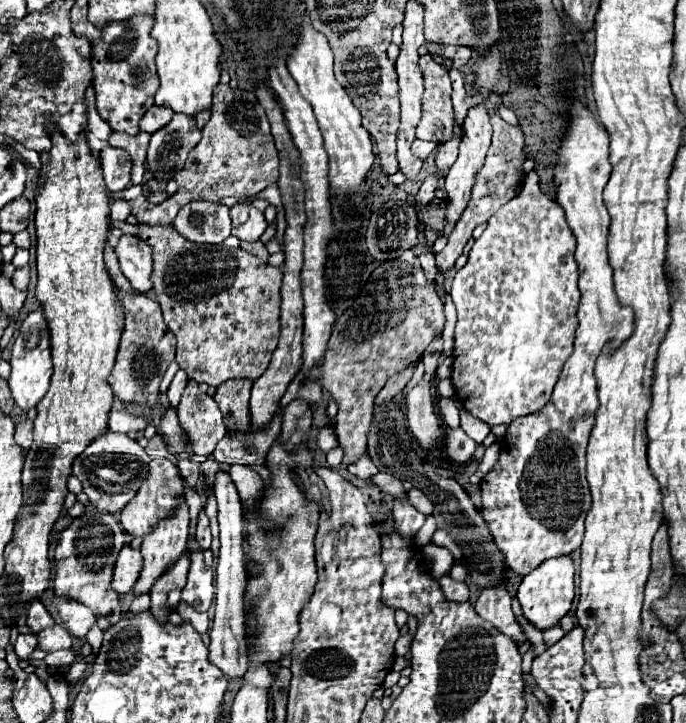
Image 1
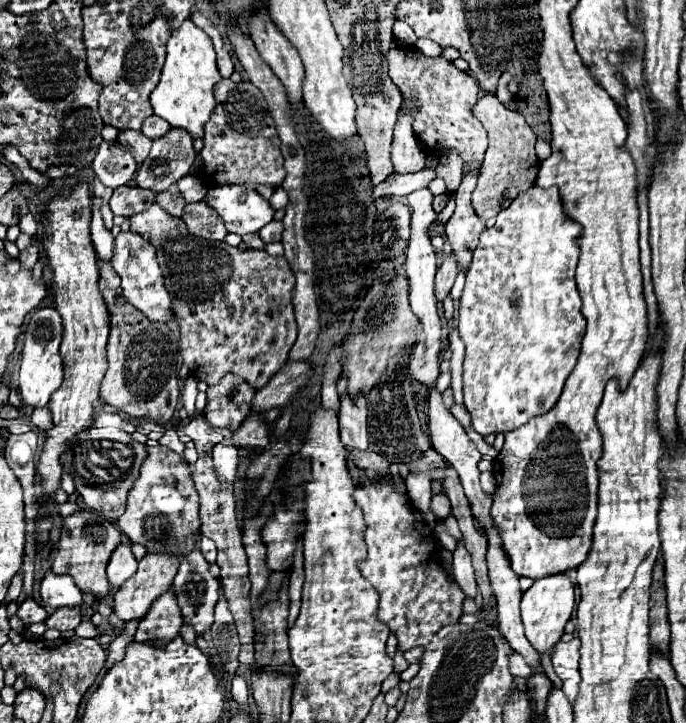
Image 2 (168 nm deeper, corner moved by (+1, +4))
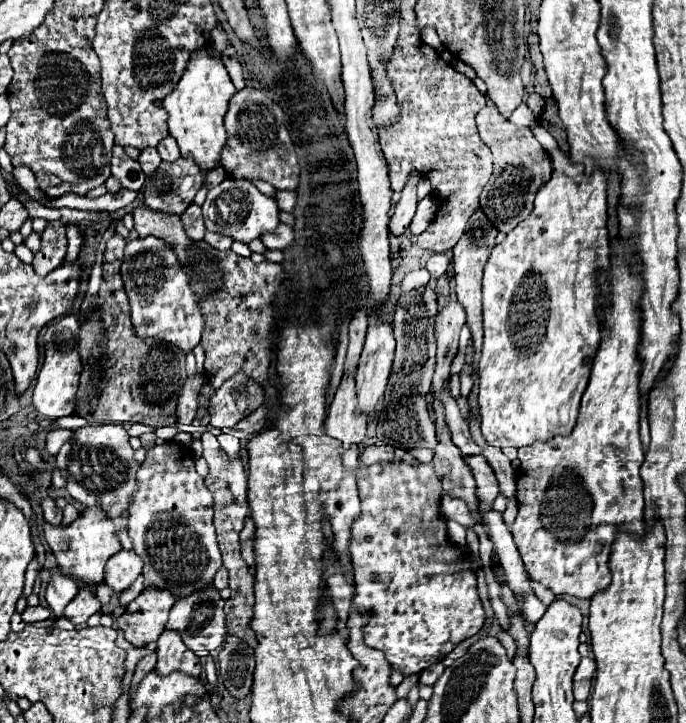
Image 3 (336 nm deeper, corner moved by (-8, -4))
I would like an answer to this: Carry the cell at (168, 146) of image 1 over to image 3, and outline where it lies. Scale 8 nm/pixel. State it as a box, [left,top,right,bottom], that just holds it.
[144,157,202,215]

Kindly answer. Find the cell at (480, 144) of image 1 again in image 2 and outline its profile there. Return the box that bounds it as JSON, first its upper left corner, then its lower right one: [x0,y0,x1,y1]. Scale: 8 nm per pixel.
[445,169,485,269]

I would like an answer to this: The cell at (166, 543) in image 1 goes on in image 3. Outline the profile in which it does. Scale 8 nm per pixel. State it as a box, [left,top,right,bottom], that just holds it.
[118,589,174,647]

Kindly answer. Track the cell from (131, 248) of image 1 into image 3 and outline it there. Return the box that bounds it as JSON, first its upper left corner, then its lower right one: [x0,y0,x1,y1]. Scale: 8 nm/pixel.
[120,237,204,353]

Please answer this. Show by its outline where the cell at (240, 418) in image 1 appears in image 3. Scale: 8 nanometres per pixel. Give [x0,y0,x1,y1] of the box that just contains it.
[210,375,262,429]

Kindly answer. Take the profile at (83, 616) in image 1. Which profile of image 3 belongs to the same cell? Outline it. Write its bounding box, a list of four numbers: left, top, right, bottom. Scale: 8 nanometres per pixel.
[46,573,78,615]

